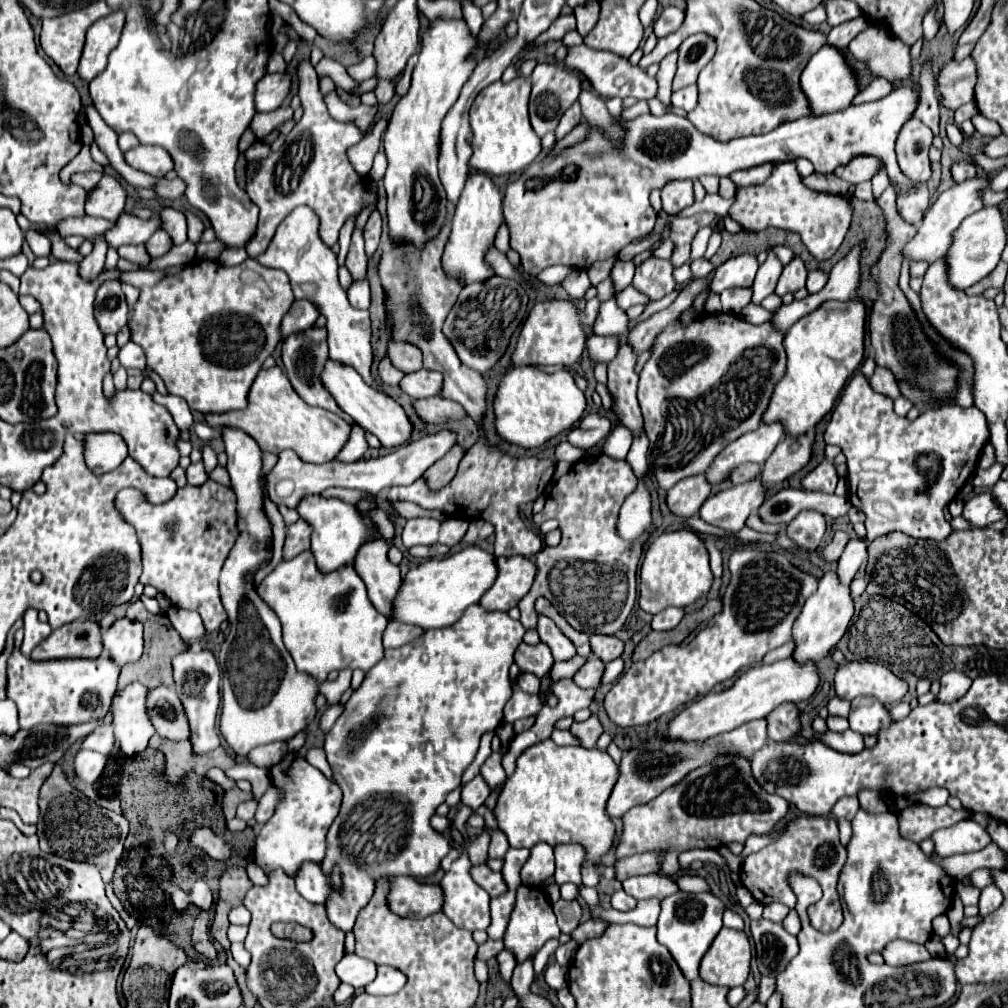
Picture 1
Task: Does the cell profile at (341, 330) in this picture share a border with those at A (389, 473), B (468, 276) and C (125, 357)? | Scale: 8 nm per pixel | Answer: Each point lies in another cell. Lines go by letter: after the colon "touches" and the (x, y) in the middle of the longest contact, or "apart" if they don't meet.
A: apart
B: apart
C: apart

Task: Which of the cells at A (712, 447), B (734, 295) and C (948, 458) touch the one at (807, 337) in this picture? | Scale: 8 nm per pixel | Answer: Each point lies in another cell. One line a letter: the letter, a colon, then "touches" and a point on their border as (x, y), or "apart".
A: touches (777, 380)
B: apart
C: touches (841, 390)

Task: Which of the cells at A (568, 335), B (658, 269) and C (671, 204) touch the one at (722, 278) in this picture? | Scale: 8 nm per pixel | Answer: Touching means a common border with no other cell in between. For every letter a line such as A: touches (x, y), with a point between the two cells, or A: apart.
A: apart
B: apart
C: apart

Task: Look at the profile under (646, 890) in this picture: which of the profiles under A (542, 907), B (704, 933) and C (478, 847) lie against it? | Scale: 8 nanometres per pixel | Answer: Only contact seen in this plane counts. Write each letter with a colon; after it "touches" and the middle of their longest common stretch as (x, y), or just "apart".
A: apart
B: touches (670, 895)
C: apart

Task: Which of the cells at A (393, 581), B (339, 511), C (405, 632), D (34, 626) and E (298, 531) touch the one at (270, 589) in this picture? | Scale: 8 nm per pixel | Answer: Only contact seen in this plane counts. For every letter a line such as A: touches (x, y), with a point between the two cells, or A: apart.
A: touches (367, 593)
B: touches (324, 571)
C: touches (382, 635)
D: apart
E: touches (297, 554)

